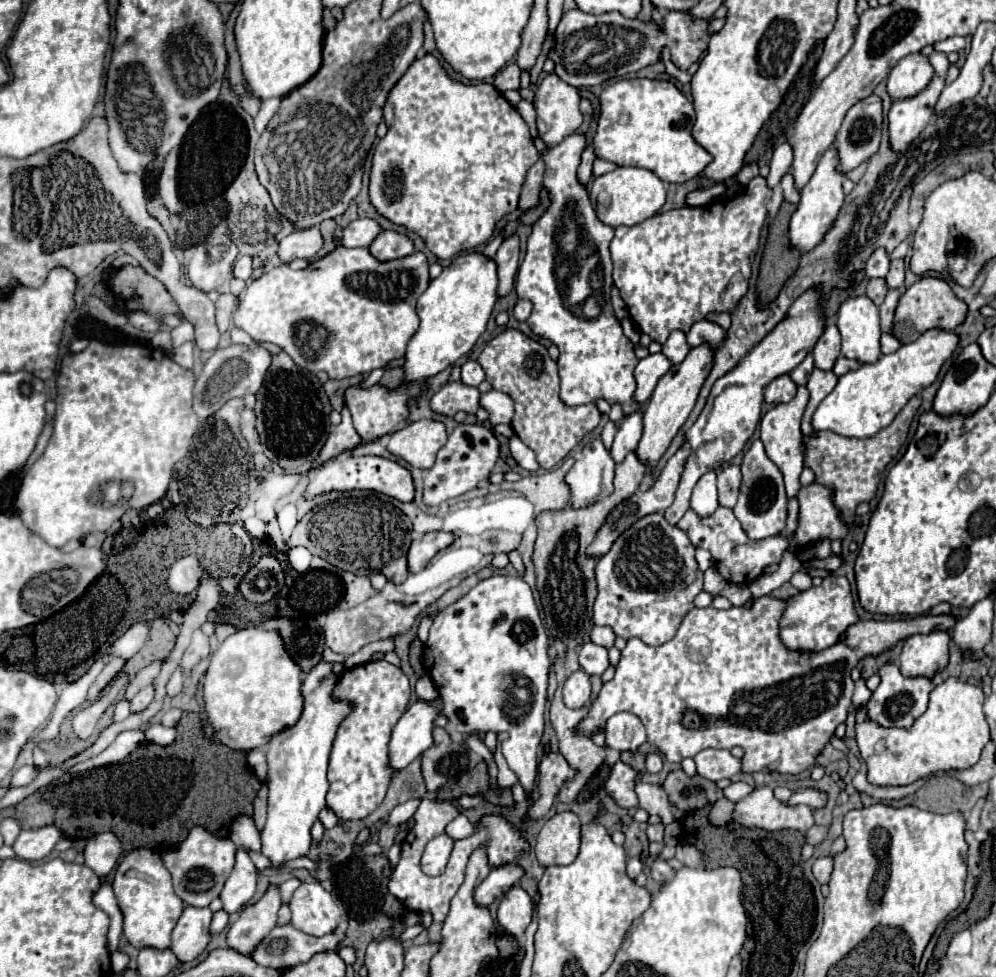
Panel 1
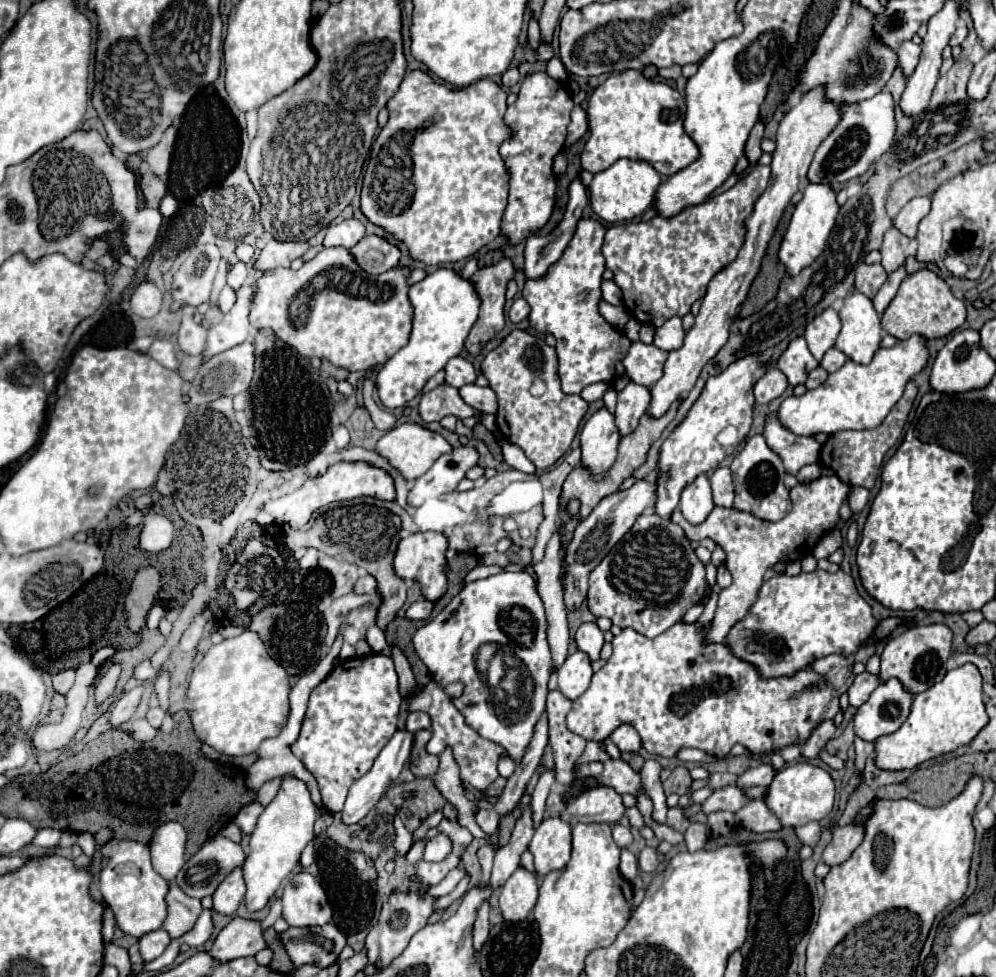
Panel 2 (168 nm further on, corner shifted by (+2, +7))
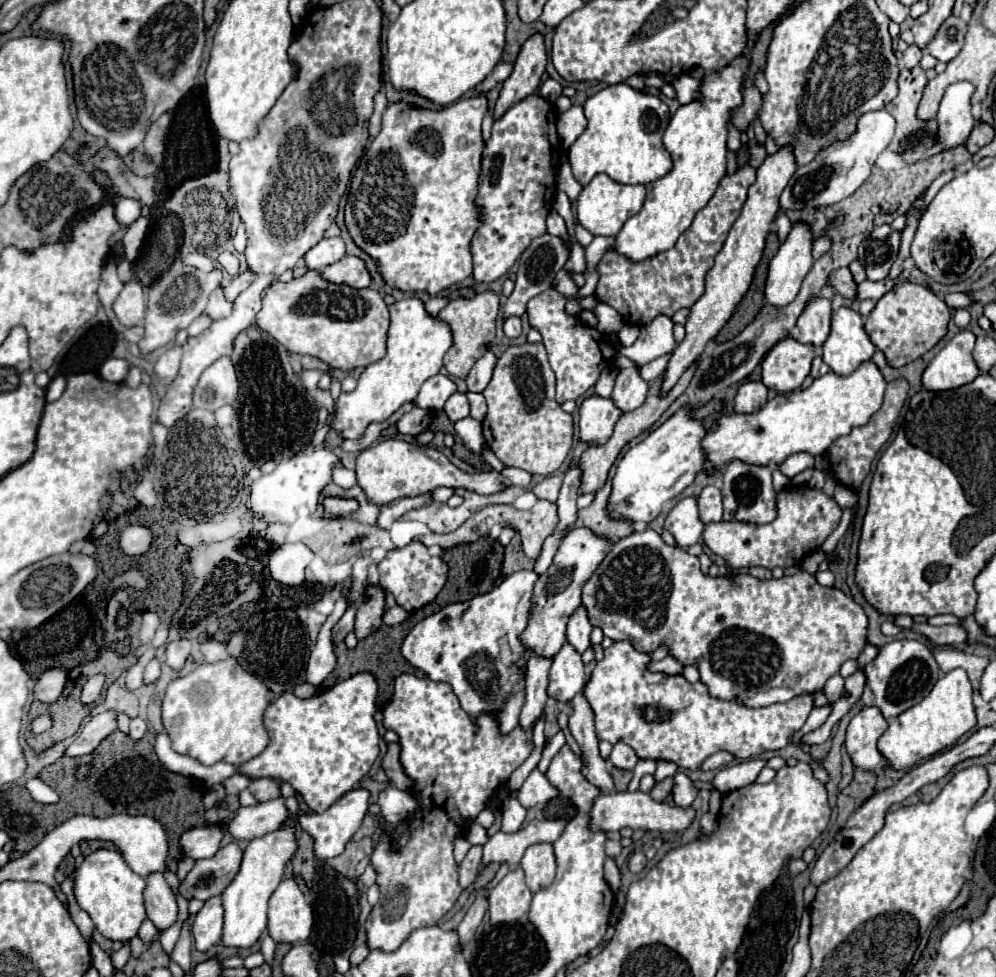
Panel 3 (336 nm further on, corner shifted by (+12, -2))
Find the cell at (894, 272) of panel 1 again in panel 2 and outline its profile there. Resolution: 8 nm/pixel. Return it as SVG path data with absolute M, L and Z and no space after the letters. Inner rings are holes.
M896 227L888 229L884 239L882 239L882 267L886 269L886 273L896 271L904 259L906 259L906 247L908 247L908 237L902 235Z

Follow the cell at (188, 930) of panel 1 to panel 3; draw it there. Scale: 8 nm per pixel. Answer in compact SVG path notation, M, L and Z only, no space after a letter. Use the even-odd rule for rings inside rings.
M150 874L146 878L146 890L144 890L144 900L146 900L146 914L148 920L154 922L154 926L164 932L168 930L176 920L178 920L178 904L172 888L168 886L166 878L162 874Z

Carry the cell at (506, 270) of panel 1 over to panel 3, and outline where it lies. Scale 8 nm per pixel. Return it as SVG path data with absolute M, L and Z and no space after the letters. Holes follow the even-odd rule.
M484 290L484 292L476 294L474 298L462 298L460 296L460 298L450 300L448 306L438 314L438 318L446 320L454 332L454 342L444 356L444 366L446 366L450 376L466 378L470 368L474 366L474 362L484 356L484 352L488 350L488 346L492 344L492 340L496 336L498 310L500 310L498 294L494 290Z

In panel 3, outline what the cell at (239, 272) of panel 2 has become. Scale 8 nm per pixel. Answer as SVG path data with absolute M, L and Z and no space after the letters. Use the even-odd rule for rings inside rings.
M222 286L216 288L216 290L210 294L210 300L208 300L208 306L206 306L204 312L210 314L214 320L218 320L218 318L228 316L230 310L232 310L232 304L226 302L226 296L222 294Z

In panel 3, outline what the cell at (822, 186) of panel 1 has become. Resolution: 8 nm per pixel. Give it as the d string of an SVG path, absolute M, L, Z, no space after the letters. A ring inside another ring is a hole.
M794 222L790 234L786 240L780 244L780 250L776 256L770 260L770 270L768 270L768 280L766 280L766 302L772 306L784 306L792 302L800 290L800 284L804 276L808 274L814 258L812 258L812 248L814 248L814 234L810 234L810 226L806 222Z

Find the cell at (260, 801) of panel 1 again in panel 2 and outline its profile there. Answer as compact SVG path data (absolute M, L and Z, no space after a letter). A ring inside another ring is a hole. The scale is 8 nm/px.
M270 779L270 781L266 781L260 787L260 791L256 793L256 801L260 801L262 805L268 805L276 797L276 793L280 791L280 785L282 785L282 779Z

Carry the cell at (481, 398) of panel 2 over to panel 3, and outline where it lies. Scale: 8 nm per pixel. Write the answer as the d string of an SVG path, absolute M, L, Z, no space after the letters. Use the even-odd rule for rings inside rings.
M460 392L452 394L452 396L446 400L446 404L444 404L444 412L448 414L448 418L450 418L452 422L466 418L466 416L470 414L470 402L468 402L466 394L460 394Z

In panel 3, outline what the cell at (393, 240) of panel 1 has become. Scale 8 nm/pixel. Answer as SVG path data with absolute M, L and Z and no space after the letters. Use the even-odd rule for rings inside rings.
M344 256L336 264L326 266L322 276L334 284L348 284L352 288L368 288L372 284L372 276L358 256Z

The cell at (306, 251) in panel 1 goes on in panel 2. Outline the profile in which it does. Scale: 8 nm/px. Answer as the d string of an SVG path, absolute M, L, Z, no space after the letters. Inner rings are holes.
M270 239L266 247L260 251L254 263L254 269L262 273L270 273L278 267L290 267L290 261L296 257L302 257L308 247L310 247L308 243L280 243Z

